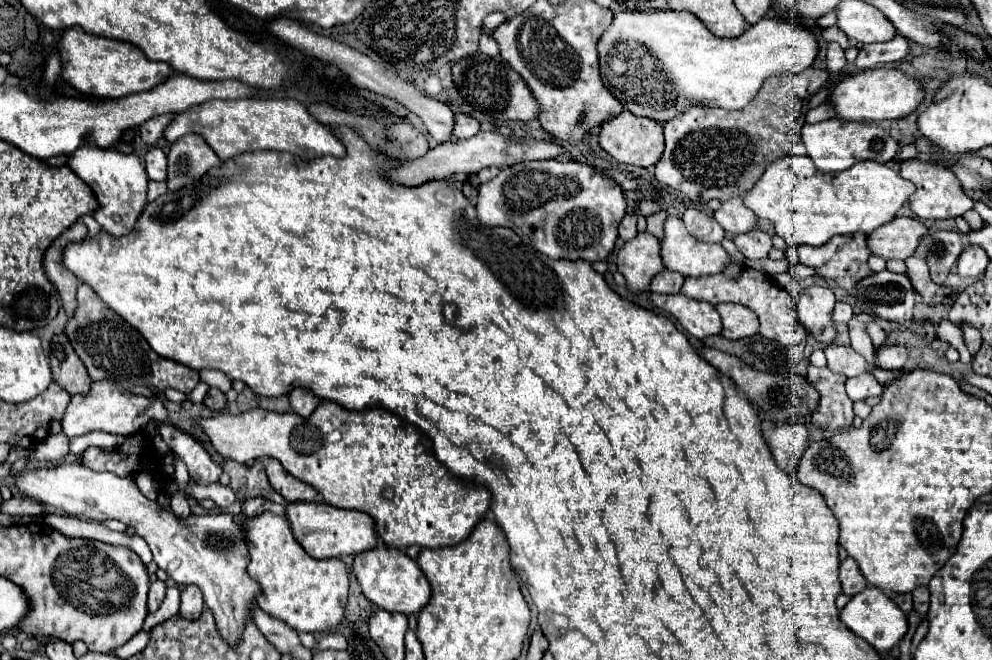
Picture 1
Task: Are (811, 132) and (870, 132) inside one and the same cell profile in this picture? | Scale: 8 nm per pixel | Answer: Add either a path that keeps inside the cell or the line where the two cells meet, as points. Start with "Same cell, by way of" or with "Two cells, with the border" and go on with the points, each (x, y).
Same cell, by way of (820, 127), (847, 137)

